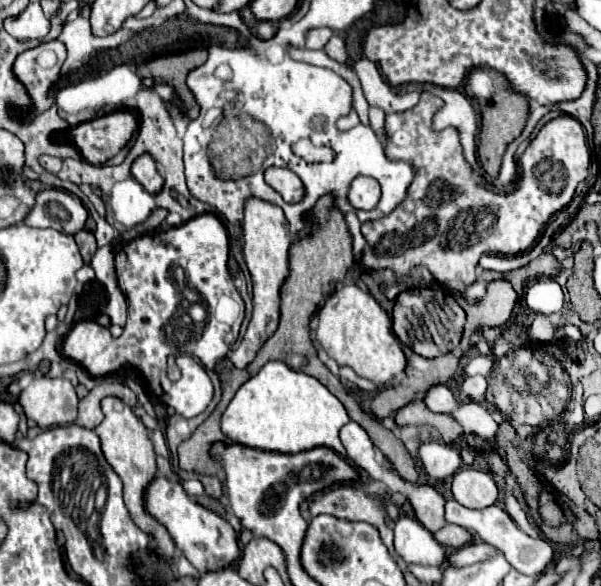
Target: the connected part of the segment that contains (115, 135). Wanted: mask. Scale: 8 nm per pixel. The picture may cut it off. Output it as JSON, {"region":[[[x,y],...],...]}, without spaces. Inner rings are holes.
{"region":[[[119,110],[80,123],[57,138],[73,142],[87,162],[103,164],[115,156],[129,138],[133,138],[133,132],[137,132],[137,116]]]}

